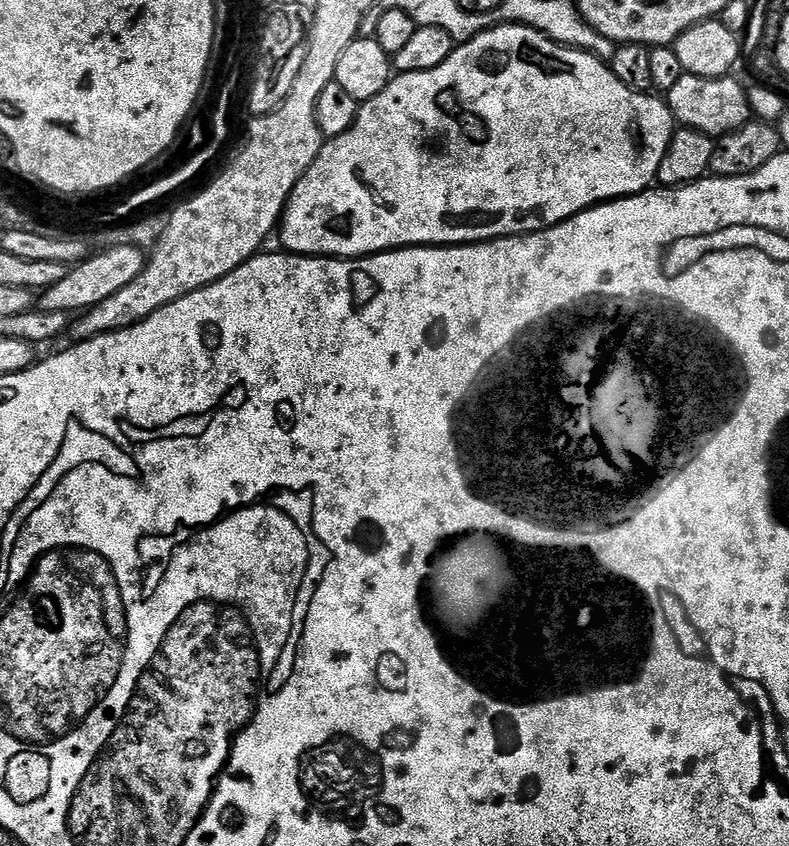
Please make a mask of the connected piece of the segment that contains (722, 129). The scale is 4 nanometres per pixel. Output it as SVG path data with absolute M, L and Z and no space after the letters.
M729 74L722 78L698 78L685 75L678 78L674 90L666 94L666 103L672 112L672 119L681 128L689 128L704 136L719 138L746 126L753 119L752 107L748 101L748 88Z

